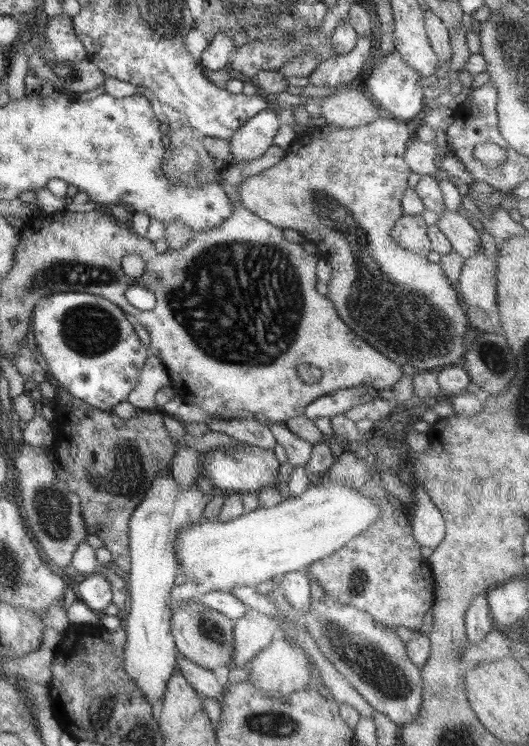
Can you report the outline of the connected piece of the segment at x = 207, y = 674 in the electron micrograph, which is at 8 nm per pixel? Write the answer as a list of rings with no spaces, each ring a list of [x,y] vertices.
[[[178,655],[178,670],[186,677],[186,680],[198,691],[201,696],[207,696],[212,700],[220,700],[225,685],[220,684],[213,671],[198,666],[194,661],[180,658]]]

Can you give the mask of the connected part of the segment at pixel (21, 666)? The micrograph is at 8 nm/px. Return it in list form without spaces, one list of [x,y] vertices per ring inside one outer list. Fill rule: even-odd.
[[[52,627],[43,630],[41,647],[34,652],[12,657],[5,661],[8,673],[19,673],[20,677],[48,686],[53,673],[51,666],[55,657],[55,649],[62,638],[61,632]]]

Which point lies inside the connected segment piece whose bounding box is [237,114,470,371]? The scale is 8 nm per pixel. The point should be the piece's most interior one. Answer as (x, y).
(341, 188)

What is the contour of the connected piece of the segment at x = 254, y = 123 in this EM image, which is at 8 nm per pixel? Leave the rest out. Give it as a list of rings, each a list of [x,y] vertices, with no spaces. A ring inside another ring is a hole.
[[[275,108],[259,112],[247,120],[247,123],[232,135],[231,159],[225,164],[234,165],[259,159],[266,154],[268,148],[274,146],[274,137],[281,124],[278,110]]]

